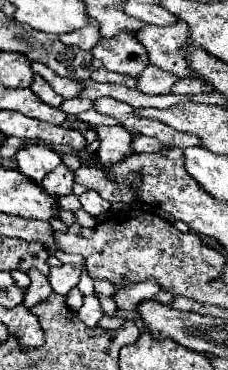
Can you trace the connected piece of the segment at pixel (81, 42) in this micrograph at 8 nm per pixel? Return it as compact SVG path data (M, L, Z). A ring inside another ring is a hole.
M88 17L88 23L86 27L82 27L80 31L70 31L70 33L62 33L58 37L64 45L78 45L78 47L84 47L86 51L90 51L98 39L100 39L100 33L98 33L98 21Z

